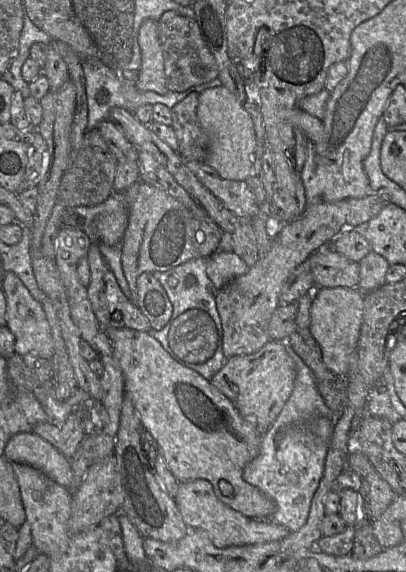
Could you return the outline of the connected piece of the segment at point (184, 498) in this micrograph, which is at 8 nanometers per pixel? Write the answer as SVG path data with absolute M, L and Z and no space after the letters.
M204 479L181 482L174 500L189 529L206 531L212 543L218 548L281 541L290 534L282 525L267 519L252 519L233 510L217 498L212 484Z

